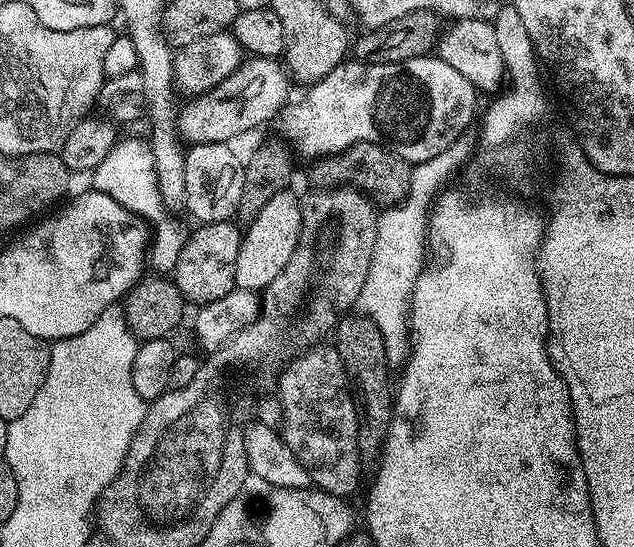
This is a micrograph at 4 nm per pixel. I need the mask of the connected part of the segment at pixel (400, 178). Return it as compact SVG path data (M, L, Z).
M359 142L347 146L342 152L333 152L329 156L318 156L310 164L313 165L309 168L309 180L313 183L310 185L314 189L338 186L358 188L385 206L392 206L404 200L405 193L409 191L413 173L409 161L399 158L389 148L384 148L382 144L371 142Z

